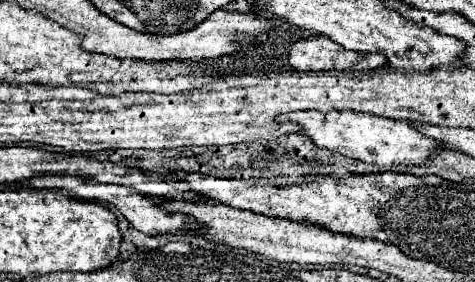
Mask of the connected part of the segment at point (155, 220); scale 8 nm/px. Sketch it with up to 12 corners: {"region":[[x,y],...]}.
{"region":[[135,190],[121,198],[93,198],[123,210],[145,234],[189,232],[189,216],[169,214]]}

